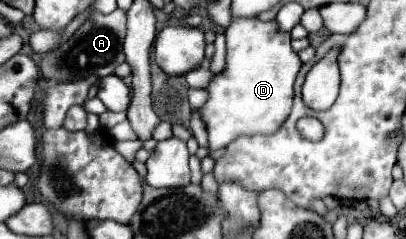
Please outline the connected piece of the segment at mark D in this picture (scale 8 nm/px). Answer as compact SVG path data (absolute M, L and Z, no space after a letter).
M238 20L226 28L226 66L204 88L208 100L198 114L208 130L212 150L228 146L242 134L270 134L280 128L292 108L292 86L302 62L290 46L290 34L280 32L278 22Z

